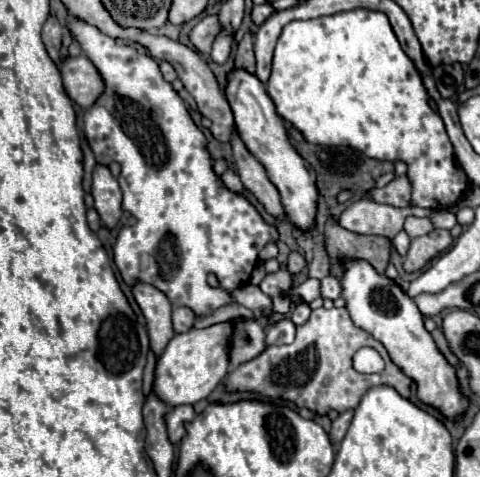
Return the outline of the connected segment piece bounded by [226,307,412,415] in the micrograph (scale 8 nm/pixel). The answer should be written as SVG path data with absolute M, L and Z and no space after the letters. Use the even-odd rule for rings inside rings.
M344 307L314 309L310 319L304 325L296 327L294 343L268 345L258 357L238 365L226 377L228 391L256 391L264 399L288 399L294 401L298 407L306 407L318 415L324 415L330 409L344 413L348 409L358 407L362 391L366 391L366 387L374 387L374 383L390 383L402 397L408 397L412 379L392 363L382 343L378 343L366 331L354 327ZM360 347L376 349L386 361L386 373L372 373L372 375L358 373L352 367L352 355Z

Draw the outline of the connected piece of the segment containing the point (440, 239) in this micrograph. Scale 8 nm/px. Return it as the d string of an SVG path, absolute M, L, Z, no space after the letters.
M432 229L426 235L414 237L410 241L410 247L404 259L404 269L410 273L422 269L432 257L446 251L450 245L452 245L452 237L446 229Z

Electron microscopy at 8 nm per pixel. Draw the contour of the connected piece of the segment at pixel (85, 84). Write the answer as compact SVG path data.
M86 55L66 57L60 73L68 97L76 101L82 109L92 107L94 99L98 99L98 95L102 93L102 77L98 75L90 59Z

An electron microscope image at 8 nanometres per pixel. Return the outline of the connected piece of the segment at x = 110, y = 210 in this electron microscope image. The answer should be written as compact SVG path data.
M106 165L94 167L92 173L92 197L94 207L106 227L114 227L122 215L122 191L116 177L108 171Z

